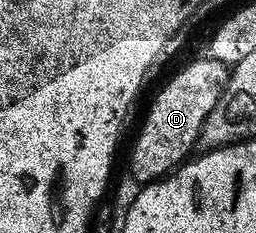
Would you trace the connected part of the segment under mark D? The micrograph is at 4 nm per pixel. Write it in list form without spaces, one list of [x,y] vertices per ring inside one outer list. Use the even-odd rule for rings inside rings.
[[[210,57],[195,59],[192,63],[185,64],[156,93],[155,100],[152,101],[151,108],[148,109],[147,116],[144,117],[143,124],[139,127],[139,136],[136,137],[135,144],[131,147],[131,175],[136,179],[136,184],[146,185],[155,182],[156,179],[163,178],[165,175],[170,175],[180,163],[184,162],[196,150],[201,125],[205,125],[205,117],[209,117],[213,105],[217,105],[217,101],[227,84],[228,74],[229,67],[226,63]]]

